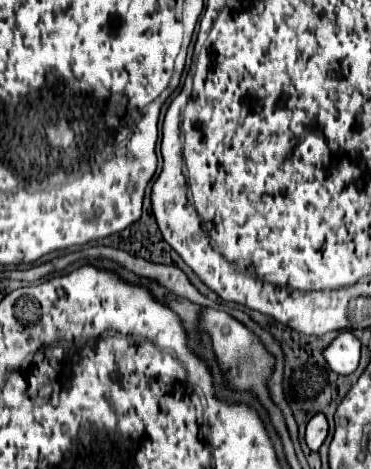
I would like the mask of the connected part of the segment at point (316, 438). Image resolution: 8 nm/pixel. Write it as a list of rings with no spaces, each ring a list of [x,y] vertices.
[[[319,412],[319,414],[315,414],[315,416],[309,420],[309,424],[307,424],[307,432],[305,432],[307,446],[309,446],[311,450],[317,452],[317,450],[321,448],[321,444],[325,442],[327,434],[329,434],[329,422],[327,422],[327,416]]]

